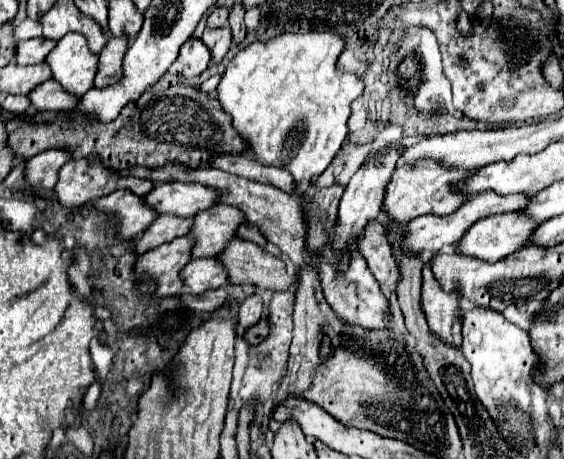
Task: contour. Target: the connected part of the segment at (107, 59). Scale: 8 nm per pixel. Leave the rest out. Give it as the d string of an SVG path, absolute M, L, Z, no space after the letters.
M111 37L105 45L105 49L99 53L99 69L95 75L95 87L107 87L119 81L121 77L121 59L127 51L127 39L125 37Z

